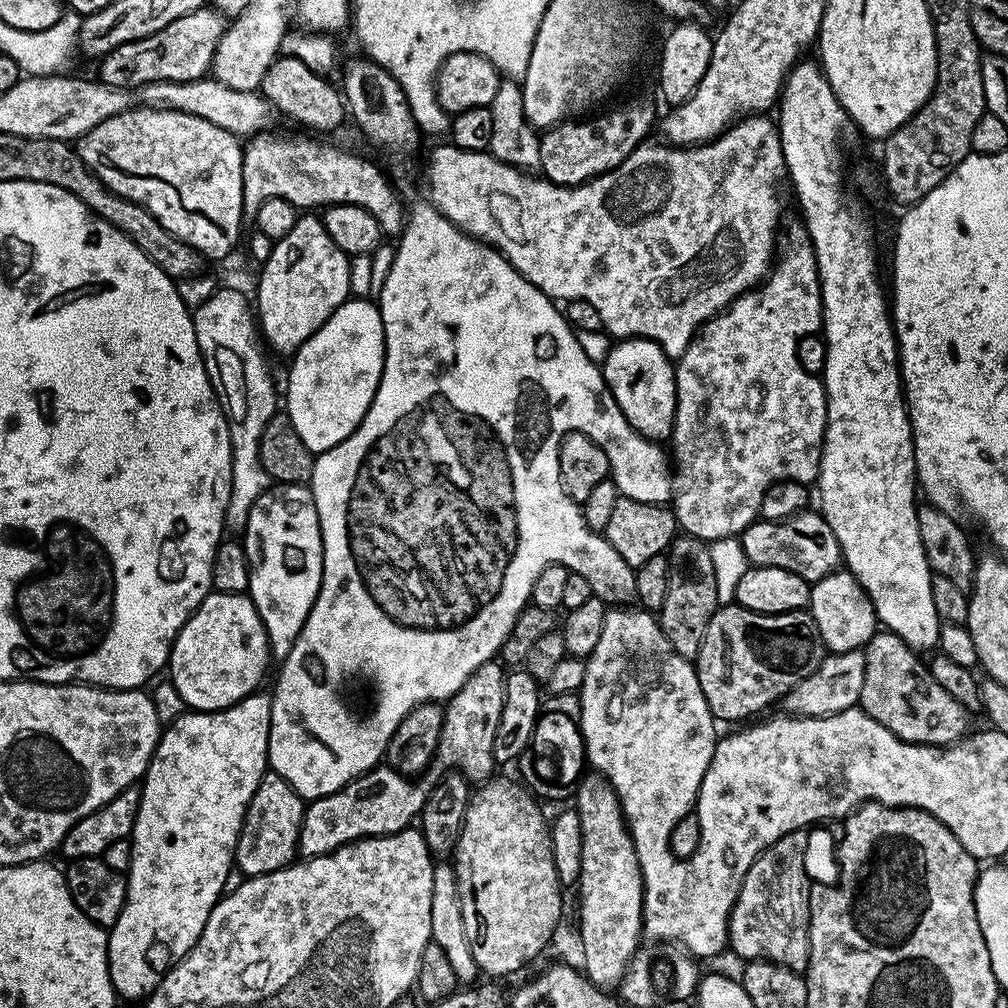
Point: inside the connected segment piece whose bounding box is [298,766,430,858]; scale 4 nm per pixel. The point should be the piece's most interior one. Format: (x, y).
(380, 802)

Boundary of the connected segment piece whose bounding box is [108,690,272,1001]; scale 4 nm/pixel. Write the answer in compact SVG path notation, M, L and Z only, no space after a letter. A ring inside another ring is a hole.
M257 690L237 704L231 704L221 712L197 712L185 711L173 724L167 725L166 730L161 731L160 741L156 744L156 755L148 764L148 771L142 780L140 788L140 805L138 806L138 818L134 822L134 830L130 837L132 842L132 865L126 873L128 896L122 906L122 914L118 914L118 922L114 922L108 932L108 969L110 970L110 982L117 997L128 1000L140 1000L152 995L162 978L178 963L181 958L196 945L202 930L206 926L206 918L210 918L210 910L220 900L224 892L226 874L233 871L234 857L236 855L236 843L240 837L240 827L244 821L244 815L248 809L250 798L254 790L258 790L258 782L263 778L268 768L268 739L270 738L270 718L272 717L272 697L264 690Z

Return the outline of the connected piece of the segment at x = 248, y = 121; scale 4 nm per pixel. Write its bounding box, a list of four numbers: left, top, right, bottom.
[135,78,274,138]

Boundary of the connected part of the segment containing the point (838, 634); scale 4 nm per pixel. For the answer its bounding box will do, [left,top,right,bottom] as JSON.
[808,570,878,653]

